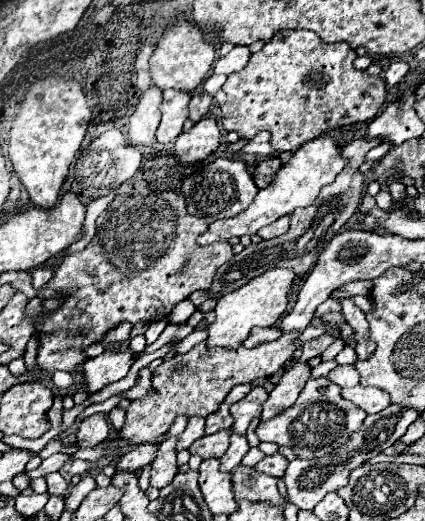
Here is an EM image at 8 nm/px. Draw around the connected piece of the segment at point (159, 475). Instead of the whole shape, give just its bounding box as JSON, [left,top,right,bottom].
[150,438,178,488]

